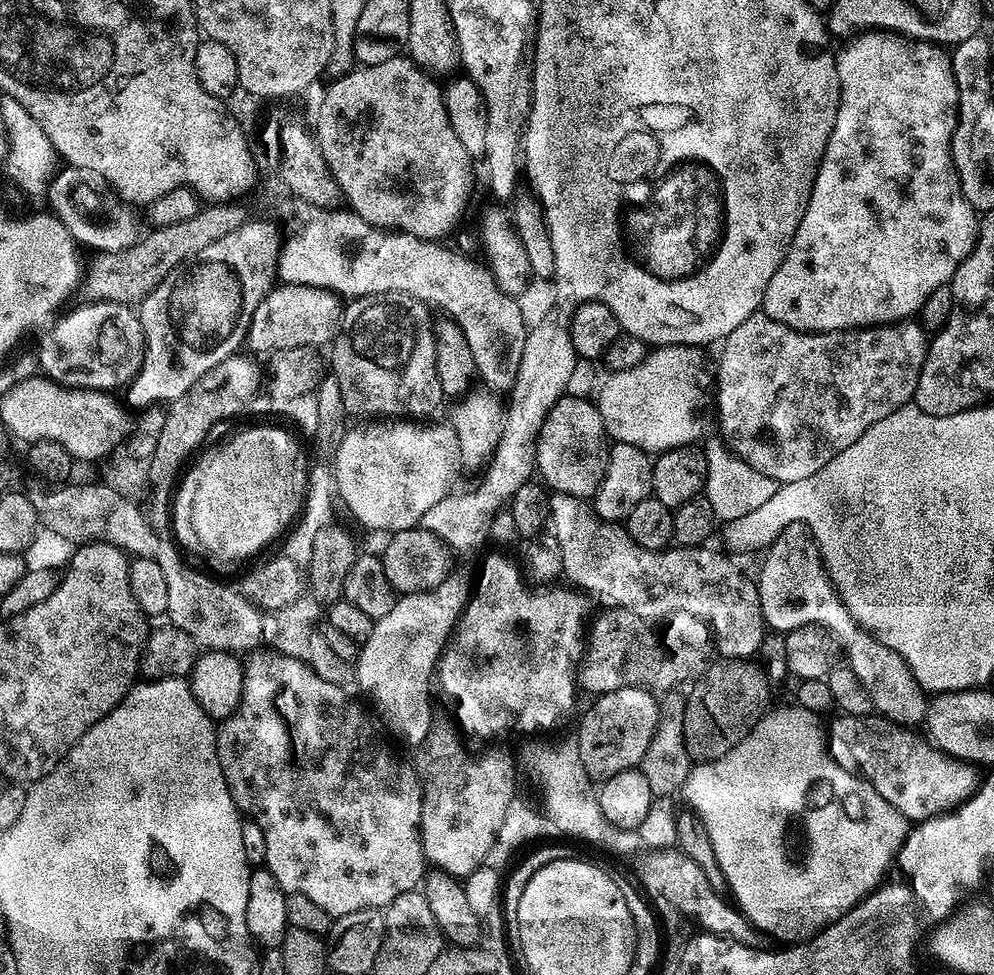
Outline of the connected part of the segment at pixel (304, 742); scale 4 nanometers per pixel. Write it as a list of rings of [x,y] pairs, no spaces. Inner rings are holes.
[[[260,650],[247,661],[244,673],[244,698],[234,715],[219,725],[216,736],[216,749],[228,789],[236,800],[236,807],[241,813],[247,814],[264,828],[266,838],[266,858],[264,864],[278,878],[278,886],[285,892],[306,894],[317,906],[322,906],[326,914],[333,918],[354,914],[354,910],[367,908],[387,908],[398,894],[406,894],[417,887],[416,884],[424,876],[426,861],[424,847],[420,841],[420,823],[422,822],[422,798],[424,789],[421,777],[404,760],[399,760],[392,753],[392,748],[380,737],[381,729],[377,721],[370,715],[369,709],[364,709],[356,700],[351,700],[349,689],[334,686],[334,682],[326,682],[310,666],[289,656],[282,656],[271,650]]]

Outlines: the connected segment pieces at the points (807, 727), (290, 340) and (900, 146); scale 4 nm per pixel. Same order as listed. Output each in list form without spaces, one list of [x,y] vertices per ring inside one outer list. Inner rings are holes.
[[[799,706],[792,708],[780,708],[777,712],[769,711],[760,717],[752,732],[742,738],[740,742],[724,757],[708,763],[697,763],[689,770],[689,776],[685,780],[682,789],[682,796],[685,796],[690,803],[694,804],[695,813],[700,816],[708,831],[710,840],[713,842],[714,854],[717,855],[717,864],[725,875],[725,882],[728,884],[728,892],[734,901],[735,907],[744,913],[748,919],[765,937],[773,936],[780,942],[799,942],[809,940],[816,933],[830,926],[838,918],[842,918],[851,908],[856,907],[861,900],[871,896],[877,888],[881,887],[884,875],[888,867],[893,867],[896,853],[904,844],[905,838],[910,831],[909,821],[874,790],[870,781],[859,774],[848,772],[832,755],[828,753],[828,742],[825,729],[820,728],[817,713],[807,712]]]
[[[281,283],[272,287],[266,298],[258,302],[258,310],[254,310],[248,327],[247,351],[271,354],[278,350],[290,350],[290,346],[316,348],[320,344],[327,345],[339,329],[341,315],[342,300],[335,292],[314,286]]]
[[[869,30],[863,33],[863,36],[849,39],[847,44],[846,48],[839,49],[836,57],[836,69],[838,70],[838,82],[840,83],[838,118],[834,118],[834,130],[826,142],[826,150],[820,159],[820,169],[816,175],[814,190],[810,194],[810,202],[806,206],[806,214],[802,214],[802,222],[798,222],[798,230],[794,230],[794,242],[790,242],[790,250],[786,254],[786,258],[782,258],[782,266],[778,266],[774,278],[770,278],[770,286],[766,286],[766,294],[762,305],[762,311],[770,318],[774,318],[774,322],[782,322],[799,332],[845,332],[851,328],[872,328],[878,324],[895,323],[897,320],[907,319],[909,314],[919,313],[920,309],[924,307],[925,296],[929,296],[932,290],[937,288],[941,282],[951,281],[952,275],[958,270],[958,266],[962,266],[964,259],[974,250],[978,235],[978,213],[975,208],[970,206],[970,202],[966,202],[966,198],[962,194],[962,186],[958,182],[958,174],[956,169],[952,167],[952,135],[956,129],[956,116],[960,112],[960,103],[958,102],[958,86],[954,82],[954,74],[952,73],[951,55],[942,54],[941,45],[924,44],[923,41],[909,40],[891,33],[882,33],[878,30]]]

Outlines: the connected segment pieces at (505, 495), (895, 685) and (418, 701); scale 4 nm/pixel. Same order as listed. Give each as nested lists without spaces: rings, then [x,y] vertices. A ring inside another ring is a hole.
[[[560,260],[555,262],[552,279],[552,303],[540,322],[529,327],[518,378],[512,387],[505,407],[505,418],[498,446],[495,448],[482,481],[474,490],[448,493],[441,501],[430,506],[420,519],[419,527],[434,533],[449,549],[468,552],[478,549],[486,540],[486,530],[492,516],[507,505],[518,488],[530,480],[535,473],[536,444],[546,414],[565,395],[568,382],[573,378],[578,357],[573,346],[572,316],[583,304],[583,300],[560,273]]]
[[[803,523],[789,524],[763,557],[764,562],[756,581],[765,625],[779,634],[787,634],[800,626],[811,624],[825,628],[839,651],[840,648],[844,651],[848,659],[845,660],[847,667],[852,668],[854,674],[858,674],[858,682],[866,686],[866,694],[870,694],[873,709],[879,715],[896,724],[923,725],[928,718],[930,703],[924,687],[914,678],[909,664],[897,652],[890,650],[890,646],[866,631],[844,604],[828,576],[828,567],[824,565],[824,558],[810,526]]]
[[[450,574],[442,583],[438,586],[431,588],[428,591],[420,592],[409,592],[403,593],[394,604],[394,608],[390,610],[389,614],[383,615],[382,618],[376,620],[374,630],[370,634],[370,638],[363,641],[361,648],[356,656],[356,679],[357,685],[361,687],[373,700],[374,706],[372,705],[373,711],[376,713],[377,719],[381,722],[383,729],[387,730],[398,739],[408,744],[420,744],[423,745],[431,731],[433,731],[434,724],[432,724],[432,688],[434,692],[434,679],[438,670],[439,658],[441,653],[444,651],[445,645],[451,639],[452,633],[455,631],[457,621],[460,619],[460,615],[464,610],[465,605],[468,603],[470,590],[468,586],[465,586],[463,580],[456,576],[457,574]]]

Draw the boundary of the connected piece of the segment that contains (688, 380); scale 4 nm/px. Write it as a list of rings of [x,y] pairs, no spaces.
[[[670,344],[659,347],[638,367],[612,372],[609,380],[601,386],[598,399],[600,416],[609,437],[622,444],[638,446],[649,454],[668,452],[672,448],[703,441],[709,435],[708,427],[714,424],[714,372],[708,369],[704,352],[703,347],[695,344]]]

